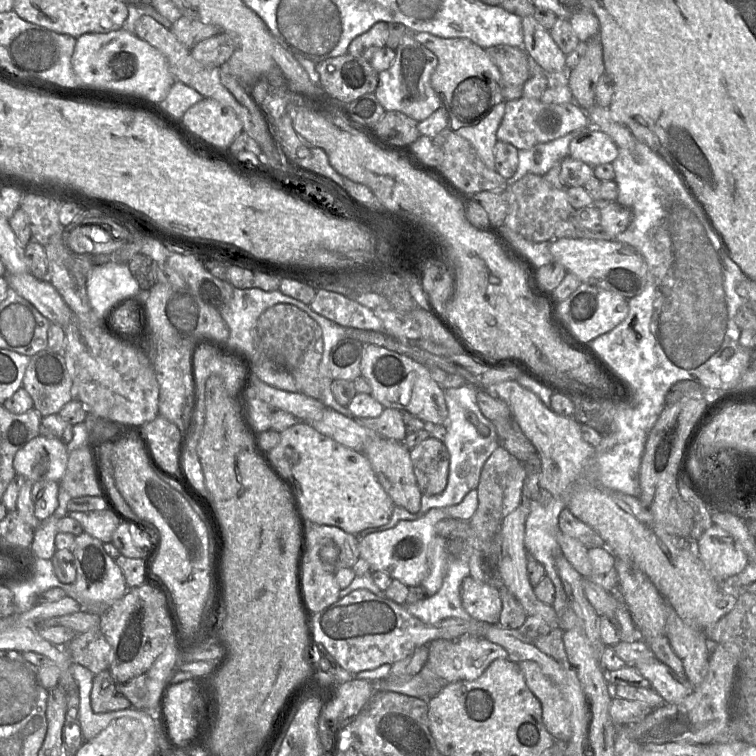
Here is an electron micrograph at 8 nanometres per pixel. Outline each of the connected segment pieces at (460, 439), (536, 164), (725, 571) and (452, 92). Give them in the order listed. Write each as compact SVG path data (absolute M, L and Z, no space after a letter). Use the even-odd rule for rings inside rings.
M465 383L458 388L444 389L444 397L448 409L448 418L445 423L447 433L443 443L449 453L449 472L446 488L436 495L421 496L421 506L418 512L411 513L401 506L394 506L392 515L387 524L367 528L359 532L358 538L367 534L384 531L394 527L400 520L414 520L420 518L431 508L452 506L460 503L465 495L476 489L479 483L482 467L492 452L499 446L499 441L493 421L486 418L480 411L476 394L475 384Z
M570 132L558 139L539 143L528 150L518 150L518 165L515 173L507 179L512 185L526 174L543 176L556 162L569 156L569 144L579 132Z
M715 524L704 530L696 542L696 553L712 577L720 583L742 572L749 563L741 546Z
M417 32L414 39L437 56L438 64L431 75L431 86L447 112L447 129L469 141L486 167L495 170L496 133L506 104L501 93L498 67L484 48L467 38L442 38L428 32Z

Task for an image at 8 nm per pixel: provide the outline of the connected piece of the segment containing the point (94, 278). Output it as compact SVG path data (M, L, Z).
M108 262L93 266L86 275L86 293L89 303L100 318L140 291L140 285L131 274L128 264Z

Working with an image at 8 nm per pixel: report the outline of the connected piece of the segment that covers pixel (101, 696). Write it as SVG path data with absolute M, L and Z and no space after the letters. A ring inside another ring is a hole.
M109 670L94 675L90 705L94 713L106 713L132 707L130 701L116 690L116 681Z

